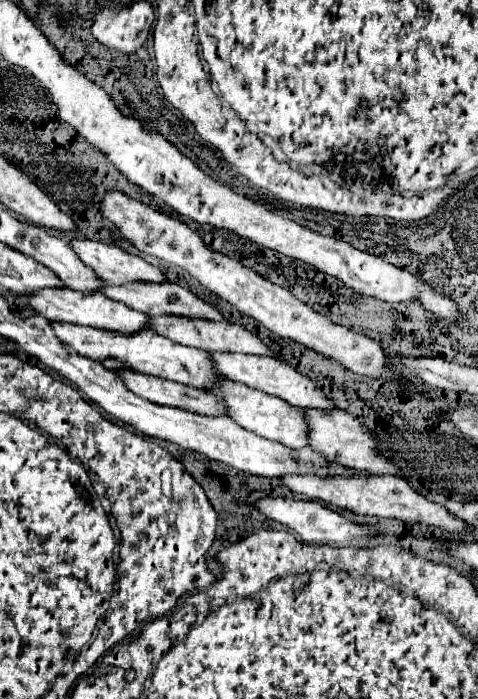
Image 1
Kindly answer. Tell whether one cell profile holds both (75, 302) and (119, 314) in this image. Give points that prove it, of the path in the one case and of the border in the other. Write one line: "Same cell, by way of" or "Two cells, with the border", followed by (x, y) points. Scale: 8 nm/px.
Same cell, by way of (98, 316)

